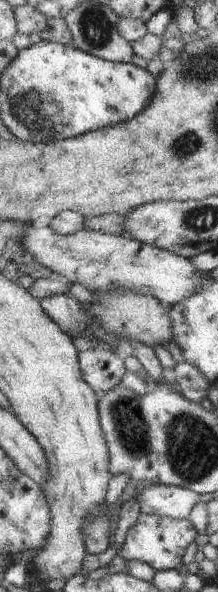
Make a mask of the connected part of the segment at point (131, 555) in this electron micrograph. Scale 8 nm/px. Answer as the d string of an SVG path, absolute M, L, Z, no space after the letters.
M141 513L137 522L126 532L126 538L120 545L118 554L125 561L138 561L149 564L156 571L178 570L182 566L182 556L186 552L186 547L194 543L197 532L196 526L188 520L182 518L168 518L168 516L158 516L158 514Z

